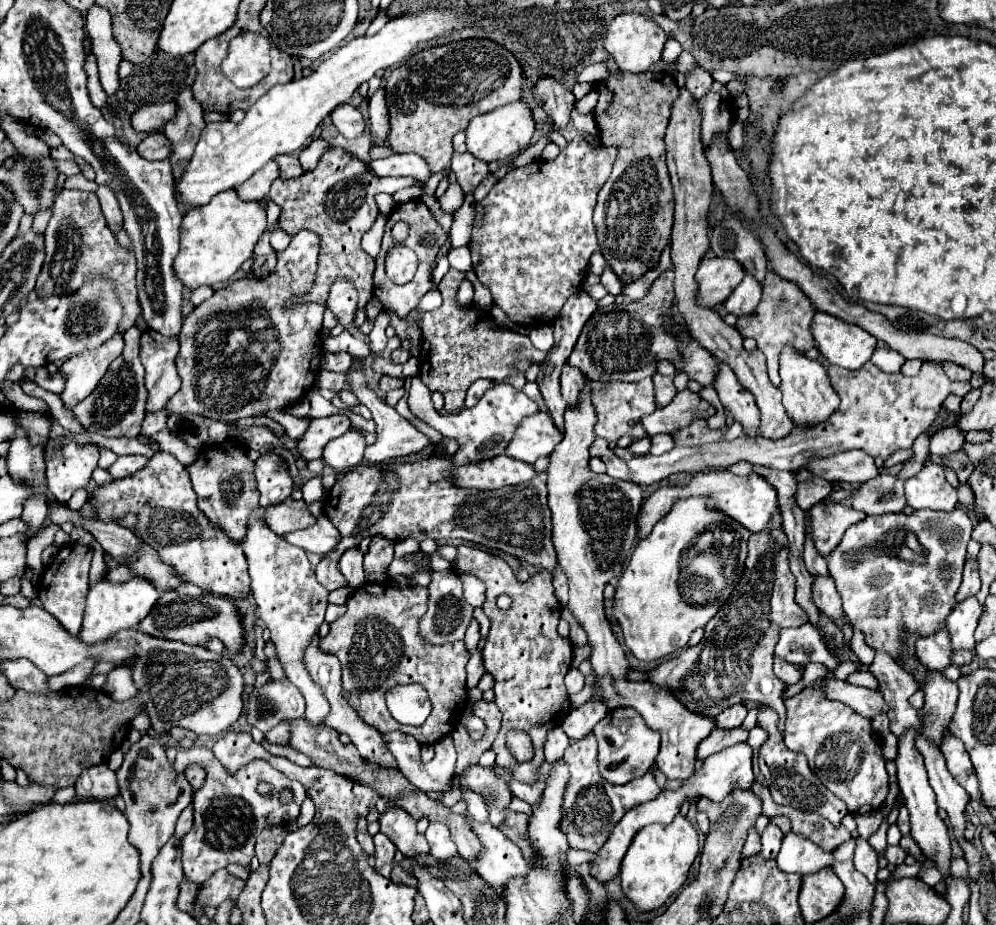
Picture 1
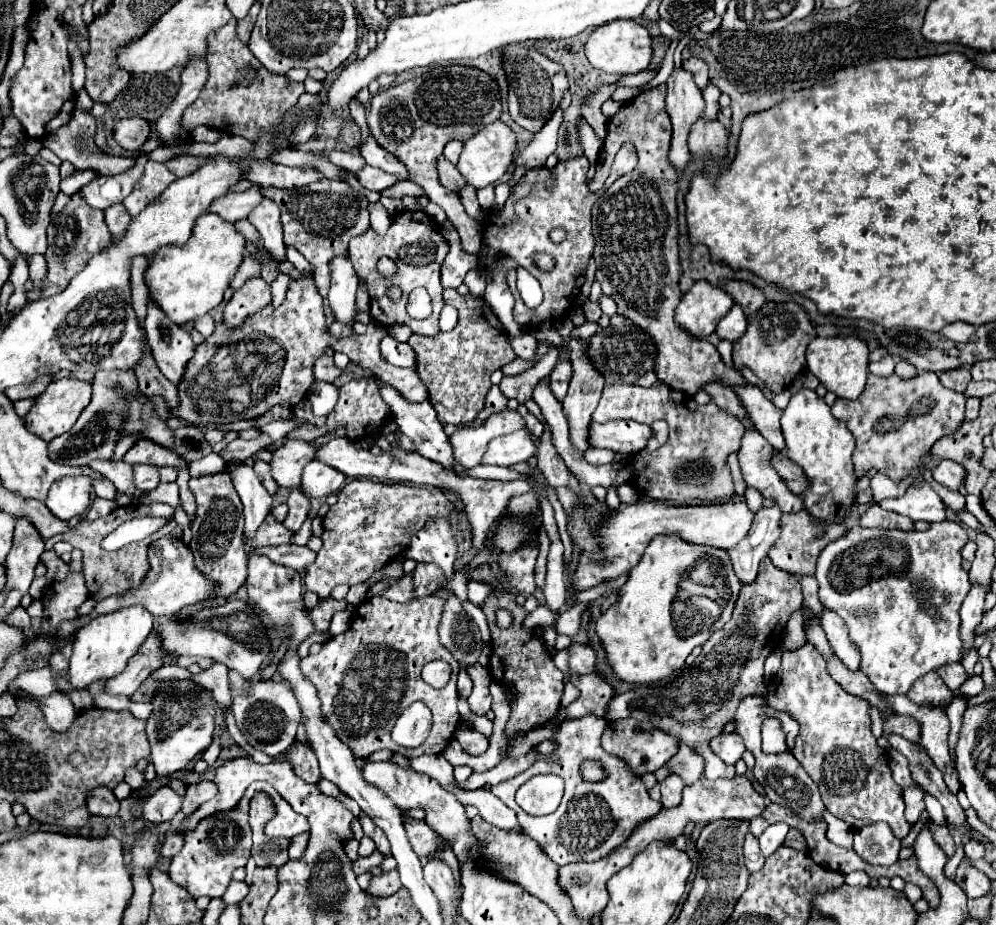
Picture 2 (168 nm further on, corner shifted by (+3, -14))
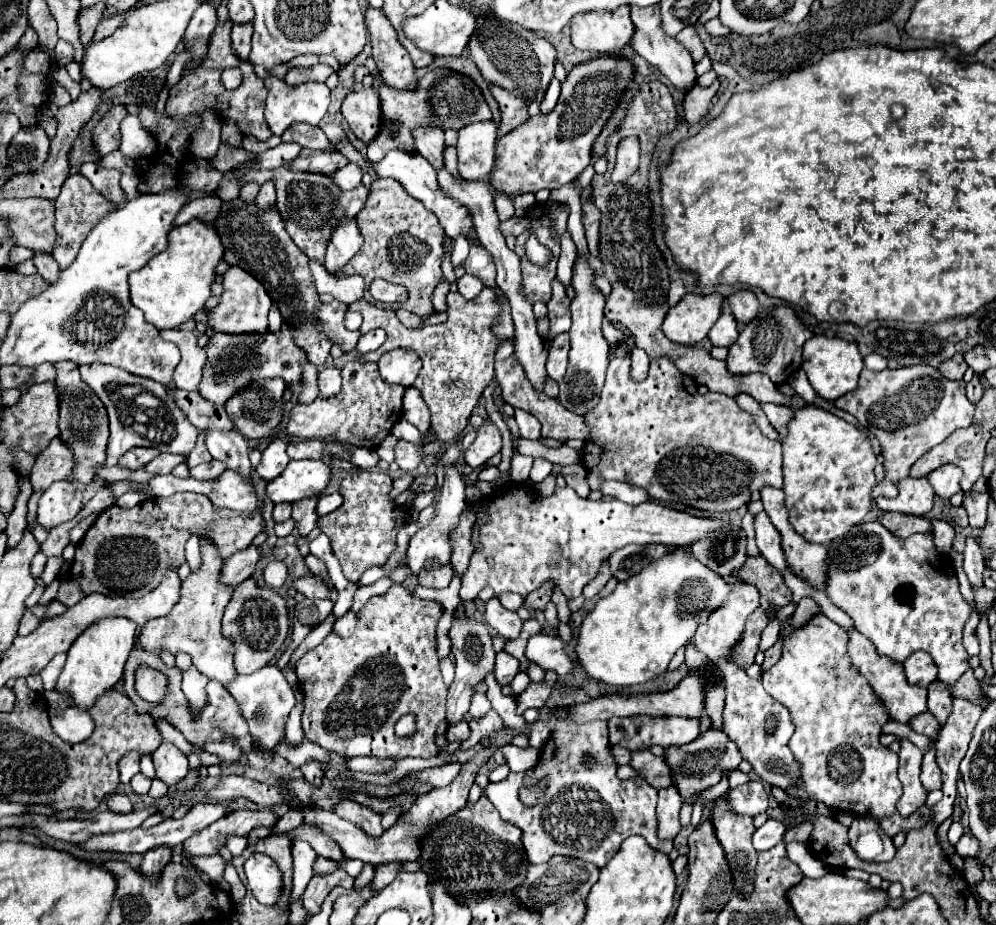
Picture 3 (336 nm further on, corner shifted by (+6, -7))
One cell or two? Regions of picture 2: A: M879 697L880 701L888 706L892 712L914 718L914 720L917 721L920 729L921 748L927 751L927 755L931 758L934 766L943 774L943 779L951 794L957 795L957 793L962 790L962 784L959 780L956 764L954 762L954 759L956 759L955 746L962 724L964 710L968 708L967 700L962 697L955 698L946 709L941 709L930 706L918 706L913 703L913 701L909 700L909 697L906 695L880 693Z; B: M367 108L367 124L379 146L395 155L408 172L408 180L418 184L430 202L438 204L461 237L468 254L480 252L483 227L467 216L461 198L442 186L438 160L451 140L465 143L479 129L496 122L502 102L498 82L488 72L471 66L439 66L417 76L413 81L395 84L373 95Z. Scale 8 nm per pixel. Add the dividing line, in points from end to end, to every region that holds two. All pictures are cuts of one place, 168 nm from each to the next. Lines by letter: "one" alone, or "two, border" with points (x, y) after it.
A: two, border (945, 709), (944, 713), (949, 720), (947, 742), (949, 751), (954, 758)
B: one

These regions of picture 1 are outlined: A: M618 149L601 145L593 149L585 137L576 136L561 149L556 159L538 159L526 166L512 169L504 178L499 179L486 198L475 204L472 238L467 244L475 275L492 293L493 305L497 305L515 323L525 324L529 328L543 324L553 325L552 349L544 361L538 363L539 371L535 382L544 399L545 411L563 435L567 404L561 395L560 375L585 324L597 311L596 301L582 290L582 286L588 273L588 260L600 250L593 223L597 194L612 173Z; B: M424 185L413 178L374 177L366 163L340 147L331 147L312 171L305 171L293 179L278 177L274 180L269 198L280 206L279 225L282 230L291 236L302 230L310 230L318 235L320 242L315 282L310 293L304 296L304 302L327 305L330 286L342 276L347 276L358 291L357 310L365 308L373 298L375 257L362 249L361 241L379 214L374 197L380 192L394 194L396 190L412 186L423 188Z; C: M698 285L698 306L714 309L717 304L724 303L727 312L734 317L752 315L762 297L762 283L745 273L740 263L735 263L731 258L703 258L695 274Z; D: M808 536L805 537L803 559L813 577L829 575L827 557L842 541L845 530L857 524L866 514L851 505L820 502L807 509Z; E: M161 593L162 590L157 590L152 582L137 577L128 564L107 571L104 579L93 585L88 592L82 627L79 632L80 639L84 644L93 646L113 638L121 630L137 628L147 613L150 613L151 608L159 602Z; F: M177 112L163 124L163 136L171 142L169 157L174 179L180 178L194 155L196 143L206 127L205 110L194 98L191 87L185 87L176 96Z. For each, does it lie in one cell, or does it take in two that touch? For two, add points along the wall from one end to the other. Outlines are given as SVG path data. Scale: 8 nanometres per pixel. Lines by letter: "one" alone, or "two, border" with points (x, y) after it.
A: two, border (581, 290), (574, 292), (563, 303), (553, 324)
B: one
C: two, border (746, 274), (733, 289), (722, 302)
D: two, border (808, 535), (815, 549), (825, 558)
E: two, border (136, 577), (134, 576), (124, 582), (117, 583), (104, 579)
F: one

